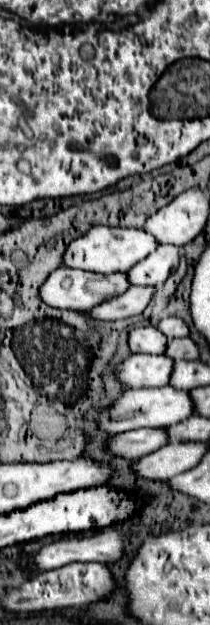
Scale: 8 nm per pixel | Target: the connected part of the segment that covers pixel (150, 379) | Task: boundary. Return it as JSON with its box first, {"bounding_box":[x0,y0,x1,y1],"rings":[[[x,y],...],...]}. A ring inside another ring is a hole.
{"bounding_box":[118,353,174,389],"rings":[[[136,353],[136,355],[130,355],[118,367],[118,379],[130,389],[160,387],[160,385],[168,385],[172,369],[174,369],[174,361],[164,355]]]}

